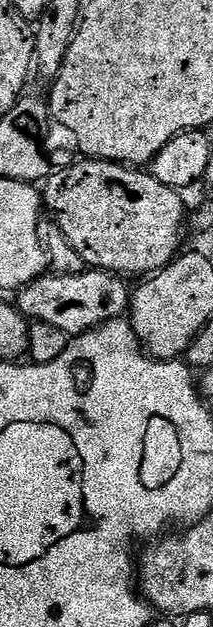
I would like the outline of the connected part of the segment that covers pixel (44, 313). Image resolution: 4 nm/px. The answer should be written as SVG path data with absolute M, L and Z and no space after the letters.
M88 268L84 274L61 276L51 274L30 282L17 294L17 305L31 322L44 322L61 328L69 336L84 334L113 318L122 318L129 310L129 286L122 277L108 274L106 270Z

